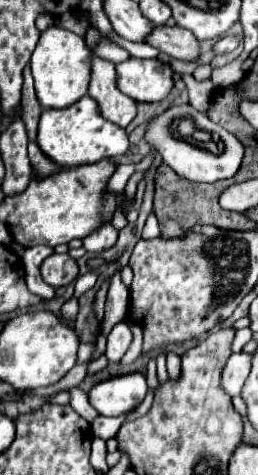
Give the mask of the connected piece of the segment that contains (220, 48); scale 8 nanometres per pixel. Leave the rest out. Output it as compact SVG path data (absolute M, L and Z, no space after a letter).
M224 36L224 38L220 38L220 40L214 42L212 50L214 50L214 54L228 54L228 52L232 52L236 46L238 46L238 38L234 38L234 36Z

